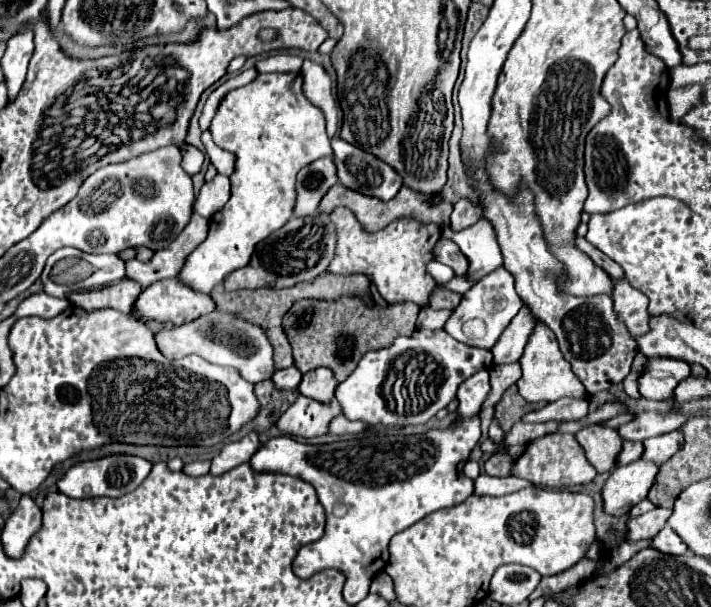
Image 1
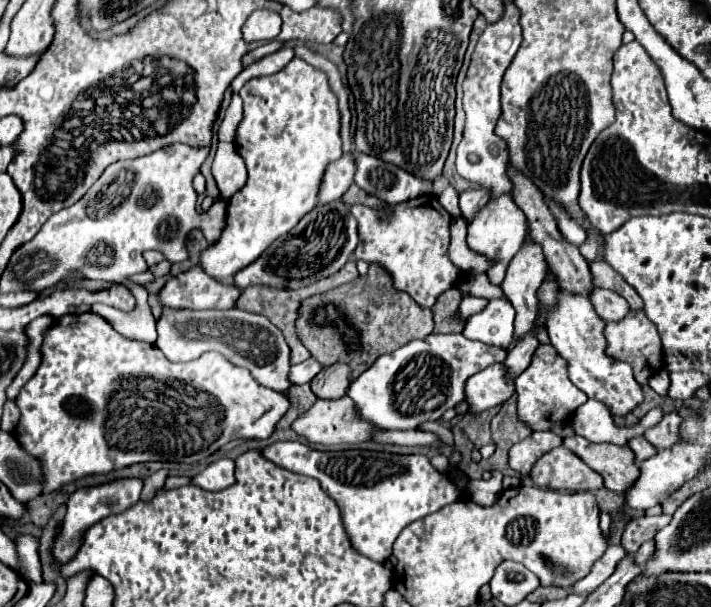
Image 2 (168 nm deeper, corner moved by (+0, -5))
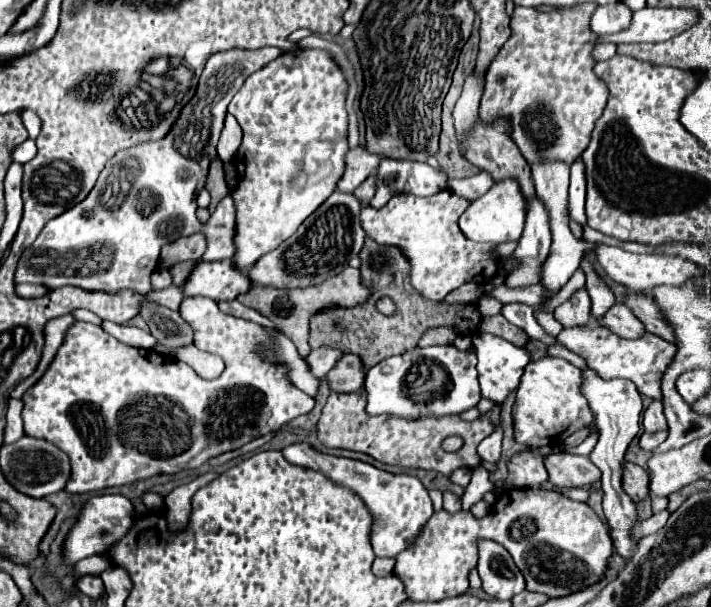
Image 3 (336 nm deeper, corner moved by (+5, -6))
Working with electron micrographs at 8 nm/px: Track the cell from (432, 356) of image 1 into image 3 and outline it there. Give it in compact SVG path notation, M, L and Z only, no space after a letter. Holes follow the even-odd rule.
M455 345L417 347L393 355L371 367L365 375L365 395L369 415L395 415L403 419L425 419L457 415L475 407L481 399L477 383L477 353L461 351Z

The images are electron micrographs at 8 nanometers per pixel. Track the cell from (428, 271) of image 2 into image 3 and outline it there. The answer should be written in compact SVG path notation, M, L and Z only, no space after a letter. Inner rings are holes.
M439 191L431 197L415 197L415 195L395 195L385 207L375 209L369 205L361 207L361 227L367 233L369 239L373 239L379 245L393 245L399 247L401 253L405 255L405 259L409 261L409 275L411 275L411 285L413 289L423 295L429 301L443 301L447 293L451 293L453 289L461 287L463 283L471 283L477 281L481 275L481 283L485 283L487 279L491 279L491 275L495 275L497 271L497 261L489 255L491 247L483 245L483 243L473 243L469 241L459 225L457 219L459 215L469 207L469 203L465 199L459 199L455 195L451 195L451 191Z

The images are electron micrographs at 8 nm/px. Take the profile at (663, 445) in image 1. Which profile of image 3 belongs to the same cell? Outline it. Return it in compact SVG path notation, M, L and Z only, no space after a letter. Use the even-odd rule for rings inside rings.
M655 399L643 413L643 427L647 433L657 433L667 429L667 421L663 415L663 405L659 399Z

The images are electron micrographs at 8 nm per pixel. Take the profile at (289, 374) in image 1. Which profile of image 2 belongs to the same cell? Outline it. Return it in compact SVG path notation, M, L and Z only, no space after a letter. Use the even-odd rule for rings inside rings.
M308 358L306 362L300 362L300 364L294 364L294 366L292 366L292 370L290 370L290 382L294 382L294 384L306 384L306 382L310 382L320 370L322 370L320 362L316 362L314 358Z

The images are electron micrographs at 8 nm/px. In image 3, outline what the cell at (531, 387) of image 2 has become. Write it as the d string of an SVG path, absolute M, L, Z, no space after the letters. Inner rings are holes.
M543 357L525 367L517 387L517 401L513 405L515 441L523 445L557 445L563 437L591 425L591 409L583 395L579 395L581 369L559 357Z

